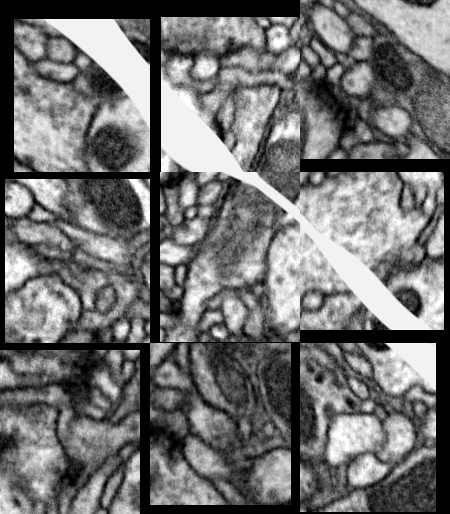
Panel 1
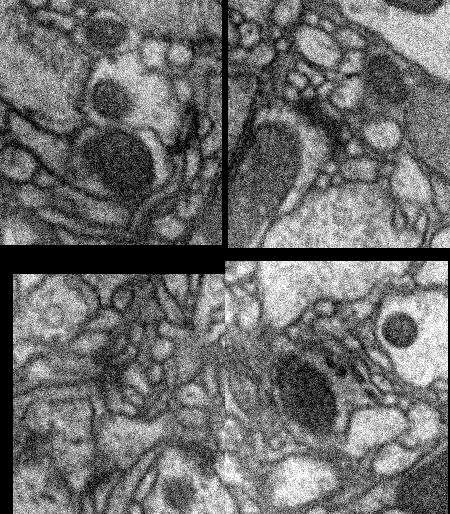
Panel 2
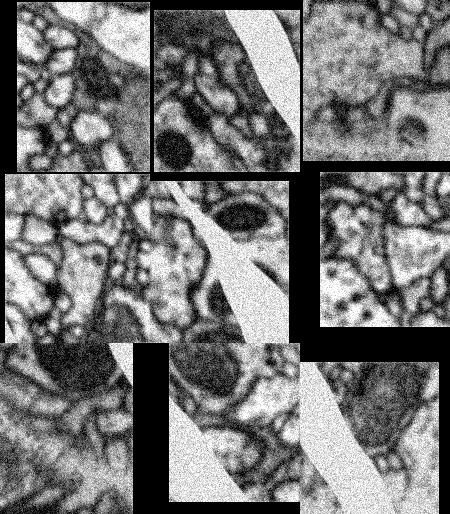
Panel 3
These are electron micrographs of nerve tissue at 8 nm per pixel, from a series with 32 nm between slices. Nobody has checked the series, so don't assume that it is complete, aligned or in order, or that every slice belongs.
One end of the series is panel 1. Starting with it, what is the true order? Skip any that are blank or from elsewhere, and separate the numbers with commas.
1, 2, 3

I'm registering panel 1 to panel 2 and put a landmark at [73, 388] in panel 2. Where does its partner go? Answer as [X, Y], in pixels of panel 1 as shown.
[39, 392]

